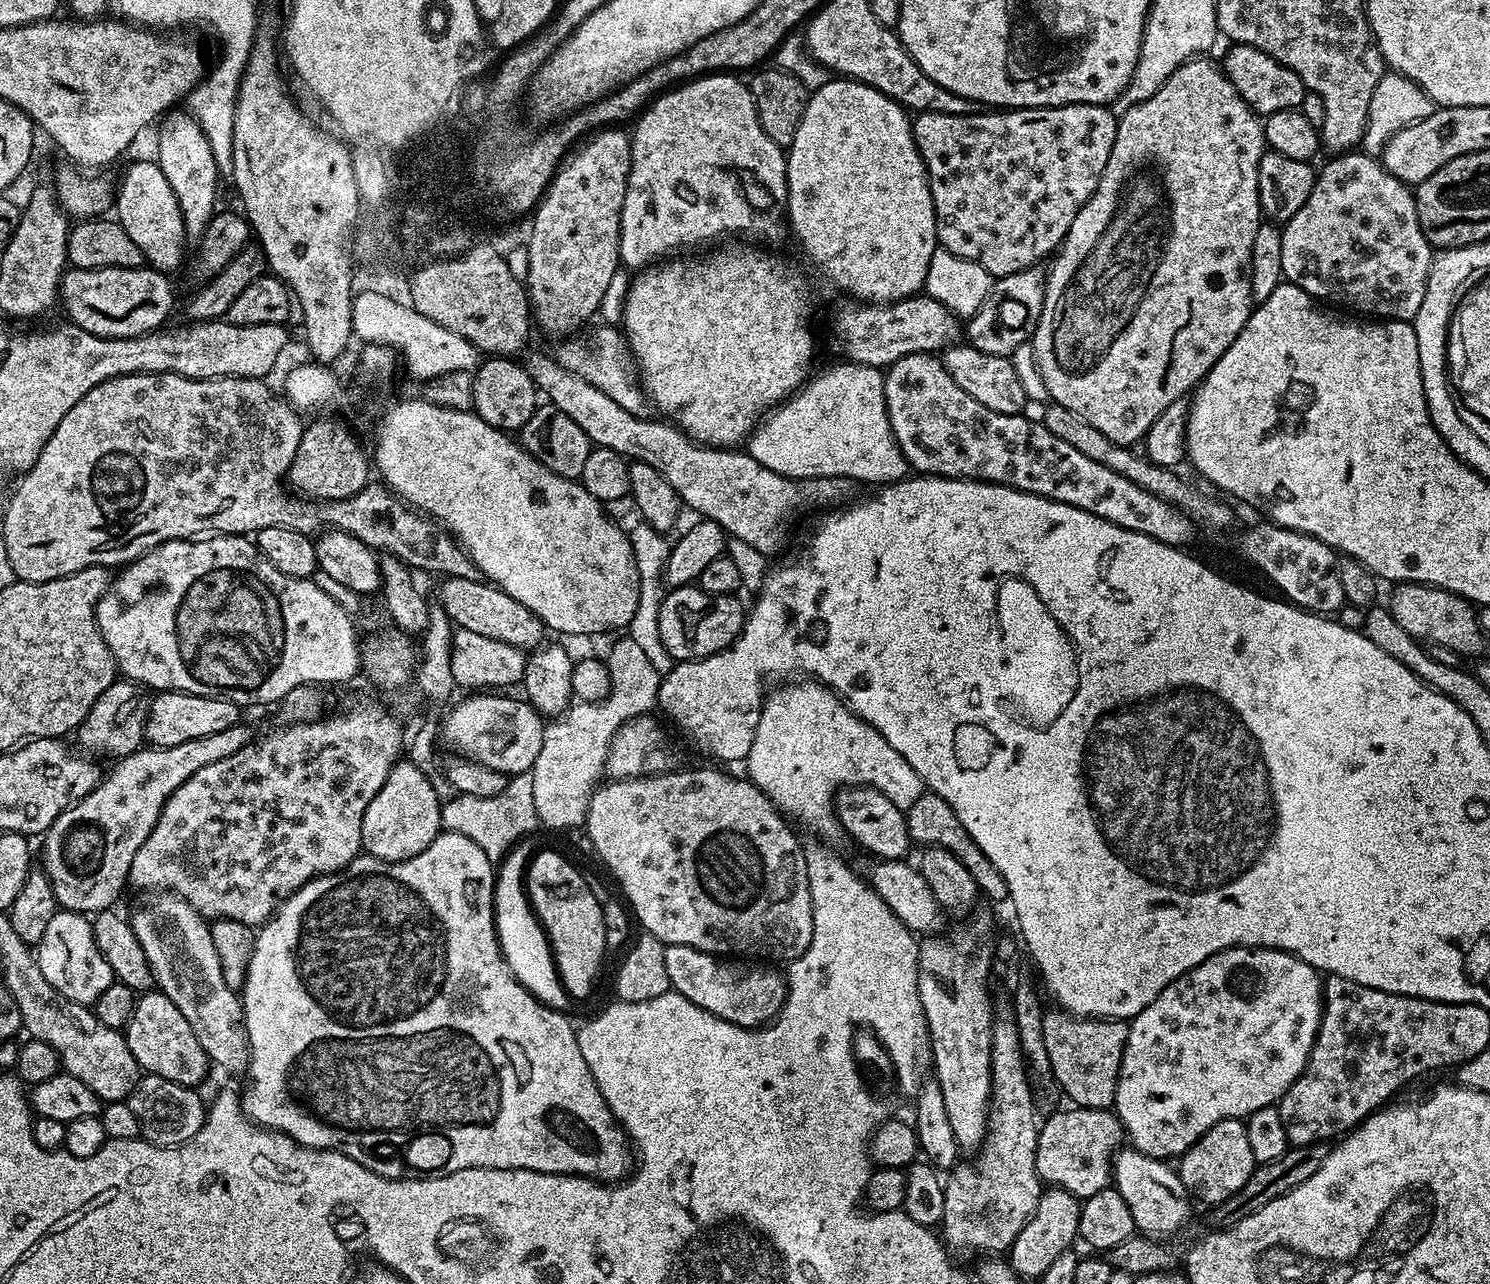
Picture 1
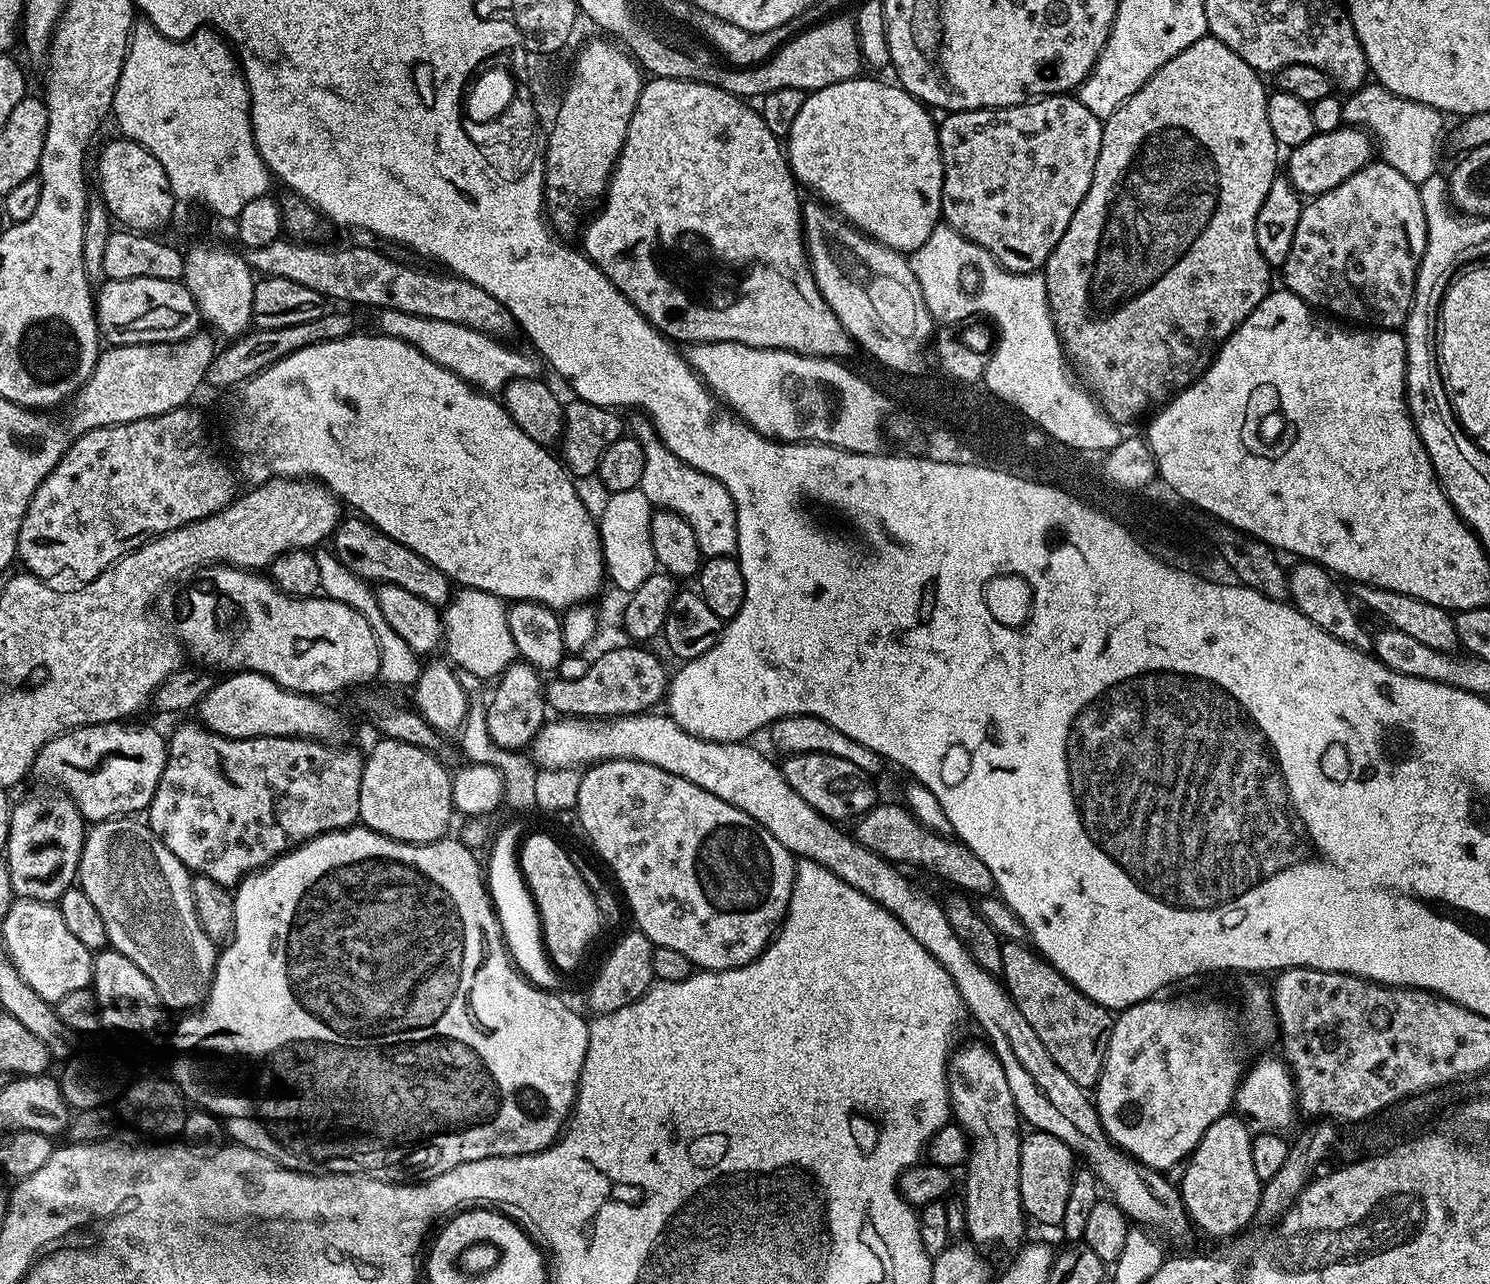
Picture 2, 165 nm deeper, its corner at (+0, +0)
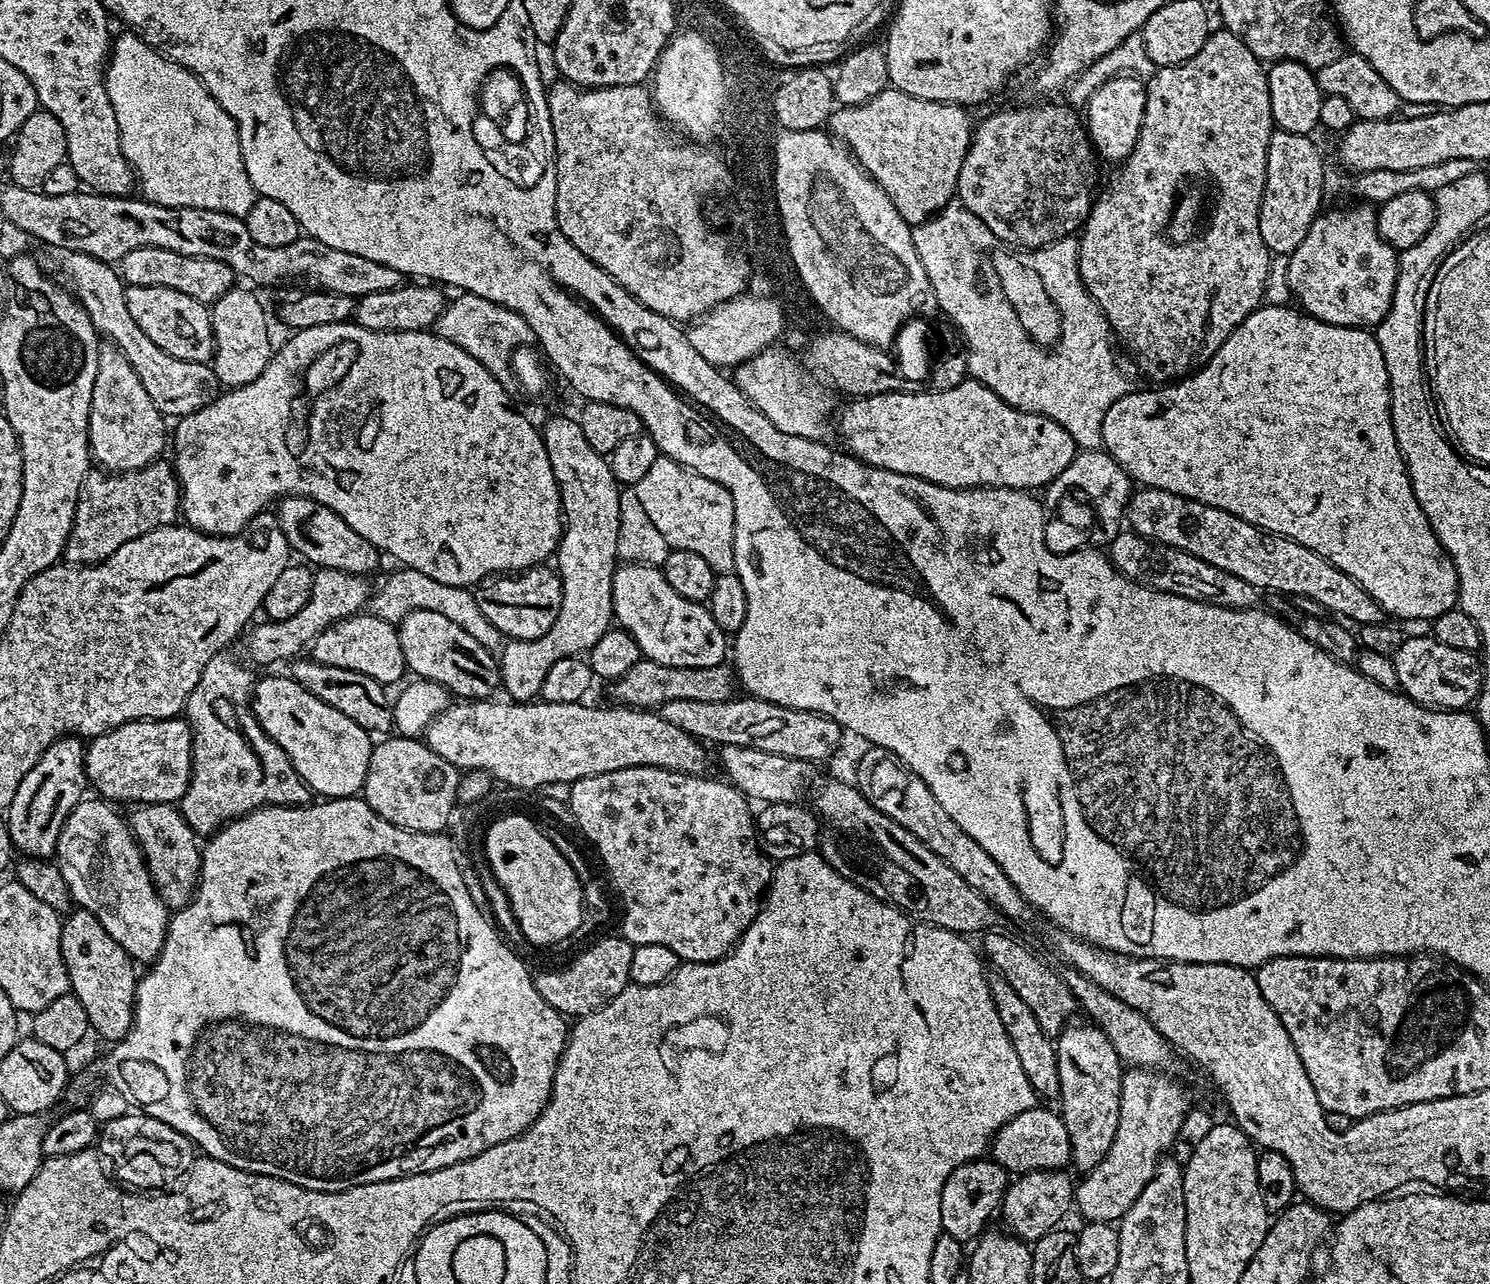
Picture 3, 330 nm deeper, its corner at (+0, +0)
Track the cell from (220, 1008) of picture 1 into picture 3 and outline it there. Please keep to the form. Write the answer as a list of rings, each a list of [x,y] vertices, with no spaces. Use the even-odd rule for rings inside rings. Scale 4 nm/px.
[[[83,798],[67,816],[59,834],[54,862],[66,879],[73,903],[94,914],[110,938],[118,942],[133,961],[150,964],[164,945],[170,909],[153,886],[132,829],[111,808],[102,798]]]

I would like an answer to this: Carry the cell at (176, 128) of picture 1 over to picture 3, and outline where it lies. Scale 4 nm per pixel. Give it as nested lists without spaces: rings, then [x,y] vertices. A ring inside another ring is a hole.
[[[233,286],[210,305],[214,345],[210,367],[225,389],[254,382],[254,378],[258,378],[258,374],[262,374],[262,370],[266,370],[272,361],[274,343],[272,344],[272,336],[268,333],[268,316],[264,313],[259,298],[251,292],[253,289],[248,288]]]

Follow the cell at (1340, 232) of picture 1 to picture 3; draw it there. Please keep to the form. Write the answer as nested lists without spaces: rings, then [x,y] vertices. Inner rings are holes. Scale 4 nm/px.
[[[1356,202],[1353,208],[1321,211],[1310,226],[1306,238],[1288,256],[1288,290],[1295,303],[1309,316],[1327,324],[1347,328],[1375,329],[1386,318],[1395,294],[1398,278],[1398,252],[1379,236],[1377,209],[1371,203]]]

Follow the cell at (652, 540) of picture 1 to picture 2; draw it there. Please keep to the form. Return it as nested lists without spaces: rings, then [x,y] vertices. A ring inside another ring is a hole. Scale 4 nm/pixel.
[[[638,487],[634,490],[618,490],[607,497],[604,509],[598,512],[600,541],[604,554],[604,571],[610,584],[633,592],[657,571],[654,558],[654,542],[651,538],[653,504]]]

